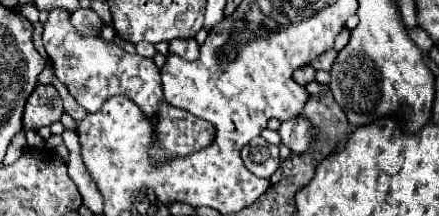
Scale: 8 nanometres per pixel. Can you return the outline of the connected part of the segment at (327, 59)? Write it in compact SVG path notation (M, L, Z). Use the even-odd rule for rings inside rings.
M327 51L327 53L323 53L323 55L319 55L319 59L315 61L311 61L311 67L313 69L325 69L325 71L329 71L329 67L333 65L333 59L335 59L335 55L337 55L337 51Z

